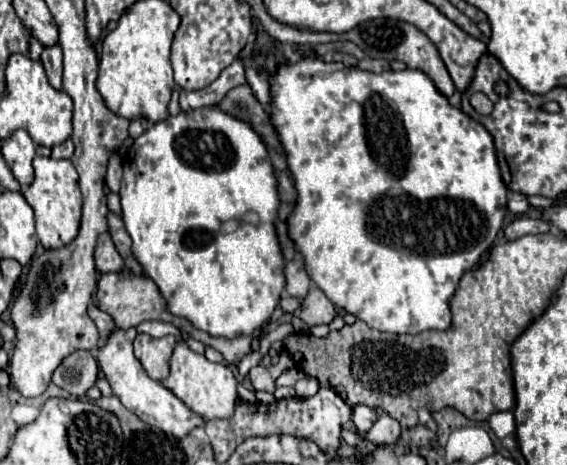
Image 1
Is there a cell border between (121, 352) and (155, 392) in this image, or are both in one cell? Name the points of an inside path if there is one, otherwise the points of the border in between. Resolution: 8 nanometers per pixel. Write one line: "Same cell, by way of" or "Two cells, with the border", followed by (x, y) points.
Same cell, by way of (144, 389)

